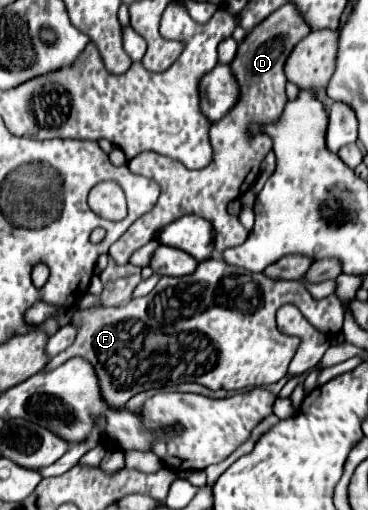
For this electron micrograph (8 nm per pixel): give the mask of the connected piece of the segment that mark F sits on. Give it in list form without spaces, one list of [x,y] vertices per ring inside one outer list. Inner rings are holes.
[[[205,260],[189,276],[181,276],[181,278],[161,276],[161,280],[157,282],[157,286],[149,296],[133,298],[127,306],[119,306],[119,308],[99,306],[99,296],[87,292],[81,298],[79,308],[89,308],[89,310],[77,308],[71,316],[71,324],[77,326],[75,342],[67,350],[63,350],[59,356],[51,358],[43,370],[45,372],[53,370],[73,356],[87,358],[97,370],[103,398],[113,406],[119,406],[119,404],[123,406],[131,396],[143,390],[177,386],[183,382],[197,382],[211,390],[219,390],[219,388],[243,390],[243,388],[275,384],[287,376],[289,362],[293,360],[299,348],[299,338],[277,332],[275,312],[283,304],[295,304],[301,310],[301,314],[311,324],[317,324],[317,330],[323,334],[341,332],[343,310],[335,294],[323,300],[313,300],[307,288],[297,280],[293,282],[271,280],[263,274],[253,274],[253,272],[247,272],[245,268],[229,266],[223,260]]]

